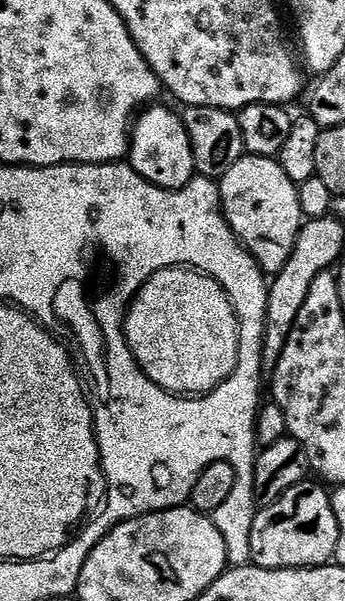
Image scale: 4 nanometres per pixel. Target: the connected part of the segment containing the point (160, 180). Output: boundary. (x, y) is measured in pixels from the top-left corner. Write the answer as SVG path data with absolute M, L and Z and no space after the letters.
M161 104L146 108L136 118L131 129L131 164L140 177L146 177L154 185L163 189L182 189L195 176L191 139L184 120Z

